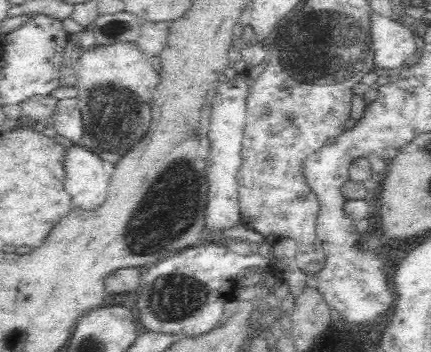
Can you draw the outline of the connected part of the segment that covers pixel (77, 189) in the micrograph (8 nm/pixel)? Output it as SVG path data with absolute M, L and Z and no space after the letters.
M71 147L65 160L65 190L71 194L71 206L91 212L103 206L107 198L107 176L101 160L85 148Z

